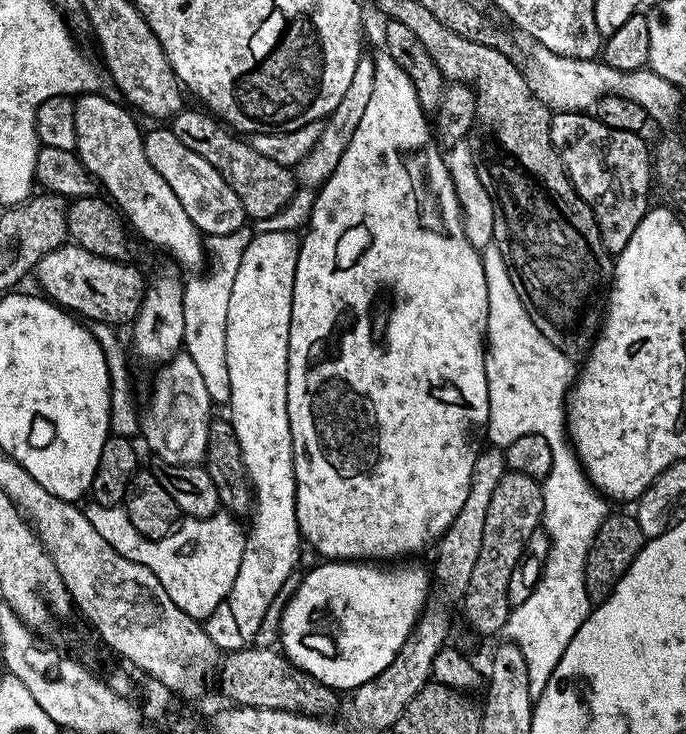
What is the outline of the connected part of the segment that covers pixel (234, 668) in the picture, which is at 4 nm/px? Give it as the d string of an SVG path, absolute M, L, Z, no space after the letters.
M247 646L229 652L220 668L220 688L231 703L245 708L273 708L287 712L301 712L307 716L331 717L336 708L337 689L318 682L301 668L288 661L283 651L273 648Z

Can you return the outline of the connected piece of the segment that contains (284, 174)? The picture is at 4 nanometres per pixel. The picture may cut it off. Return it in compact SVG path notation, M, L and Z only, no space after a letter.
M185 107L183 112L171 117L170 127L174 138L178 138L186 150L194 150L198 158L206 158L206 162L210 162L210 166L214 166L214 170L226 178L230 190L238 194L238 202L242 202L244 215L249 221L268 219L282 211L298 189L293 169L270 162L270 158L262 158L262 154L258 154L250 142L233 135L215 115L196 108Z

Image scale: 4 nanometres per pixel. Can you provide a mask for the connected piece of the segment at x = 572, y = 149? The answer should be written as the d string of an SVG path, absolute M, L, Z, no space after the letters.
M587 111L556 112L550 122L550 142L562 158L574 190L590 206L598 222L602 246L610 254L626 250L638 222L650 207L648 187L654 184L650 144L638 132L614 130Z

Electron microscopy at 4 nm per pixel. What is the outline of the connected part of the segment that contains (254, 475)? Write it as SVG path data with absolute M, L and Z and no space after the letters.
M274 230L273 233L255 233L252 241L242 255L242 262L239 263L238 274L235 275L234 286L231 287L230 306L227 307L226 321L226 365L230 374L230 400L226 405L230 413L230 419L234 426L234 434L238 434L238 446L242 446L242 458L246 465L249 484L253 491L253 511L250 520L252 528L247 531L241 565L238 566L238 576L234 578L234 585L231 586L231 592L228 595L228 603L235 617L235 623L242 637L247 642L253 641L253 638L260 630L260 624L266 616L268 606L272 604L274 596L284 584L290 572L299 567L300 550L304 548L303 539L300 534L300 527L297 524L297 490L296 479L294 478L294 446L292 445L292 435L290 434L290 418L286 410L286 382L288 381L288 347L290 346L290 314L292 313L292 299L294 298L294 274L298 270L298 254L300 253L301 237L293 232L283 232Z

